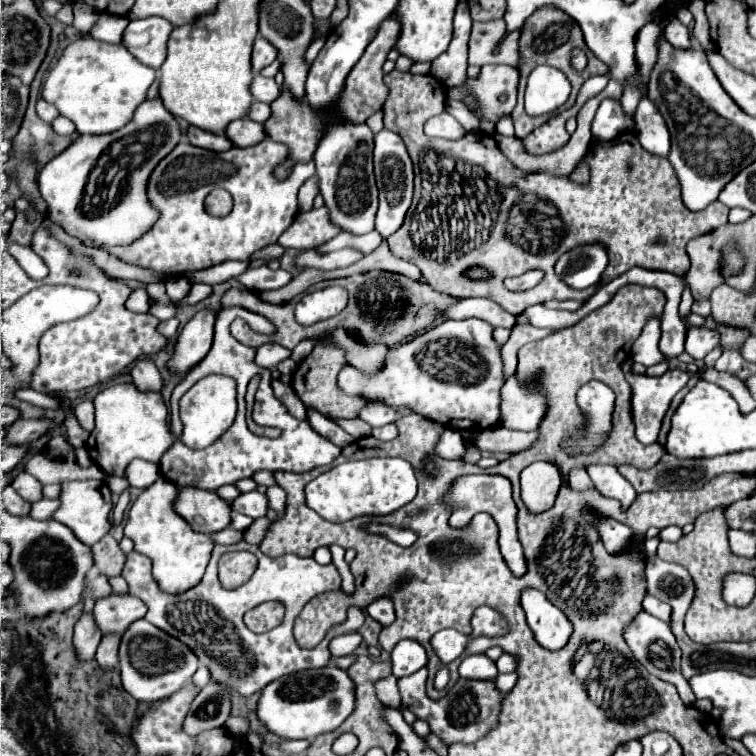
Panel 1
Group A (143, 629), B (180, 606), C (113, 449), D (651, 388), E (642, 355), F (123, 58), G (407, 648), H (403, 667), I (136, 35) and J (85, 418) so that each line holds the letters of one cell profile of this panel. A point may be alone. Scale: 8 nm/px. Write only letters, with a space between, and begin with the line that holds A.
A
B
C
D
E
F
G H
I
J

